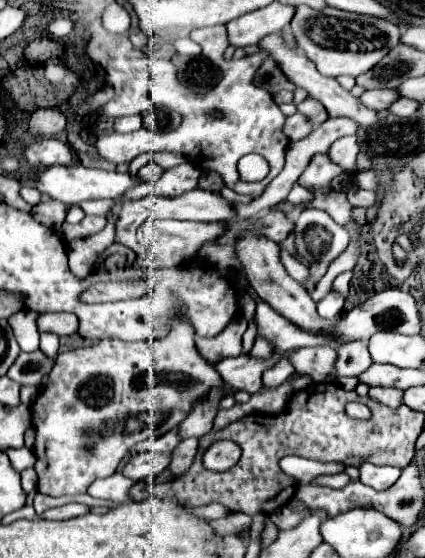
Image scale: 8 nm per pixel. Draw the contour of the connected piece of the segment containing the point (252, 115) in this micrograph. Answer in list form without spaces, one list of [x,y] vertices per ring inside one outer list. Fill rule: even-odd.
[[[208,26],[208,28],[192,30],[190,38],[202,46],[202,52],[206,52],[208,59],[222,72],[222,80],[218,82],[218,86],[214,86],[210,92],[197,94],[180,84],[180,80],[176,78],[174,66],[168,64],[168,68],[172,72],[166,74],[164,72],[166,68],[158,66],[160,62],[156,62],[156,66],[150,66],[150,60],[148,60],[148,70],[144,72],[140,82],[146,82],[146,90],[148,90],[152,104],[174,104],[176,112],[182,116],[180,126],[170,132],[152,132],[148,128],[140,128],[134,132],[134,136],[130,136],[130,134],[102,136],[102,138],[98,138],[96,148],[102,158],[116,162],[116,164],[132,162],[142,152],[158,152],[158,150],[178,152],[178,154],[184,154],[194,166],[198,166],[206,172],[208,170],[218,172],[230,190],[258,198],[264,192],[264,188],[282,172],[286,148],[290,144],[290,140],[282,132],[286,116],[280,112],[280,108],[270,98],[270,94],[264,88],[254,84],[254,74],[260,68],[260,64],[268,58],[268,52],[258,50],[252,56],[244,56],[238,60],[232,58],[230,62],[226,62],[222,52],[230,44],[228,44],[228,34],[226,34],[224,26]],[[214,112],[220,112],[220,118],[216,118]],[[250,152],[264,156],[270,164],[270,178],[266,178],[264,182],[250,184],[250,182],[242,182],[238,176],[236,164],[242,156],[246,156]]]

